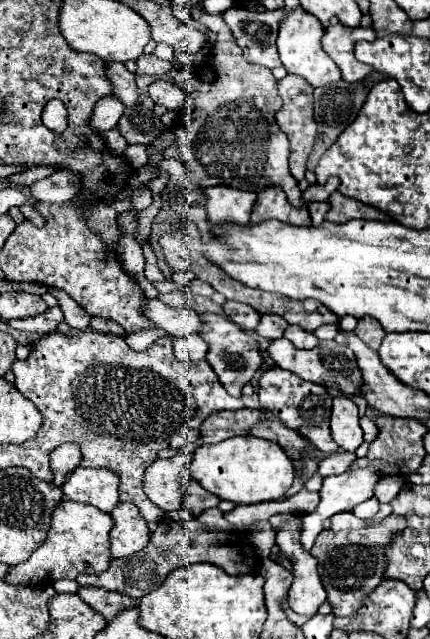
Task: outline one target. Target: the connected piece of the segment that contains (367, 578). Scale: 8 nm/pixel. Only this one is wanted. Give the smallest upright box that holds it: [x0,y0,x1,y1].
[312,512,406,618]

